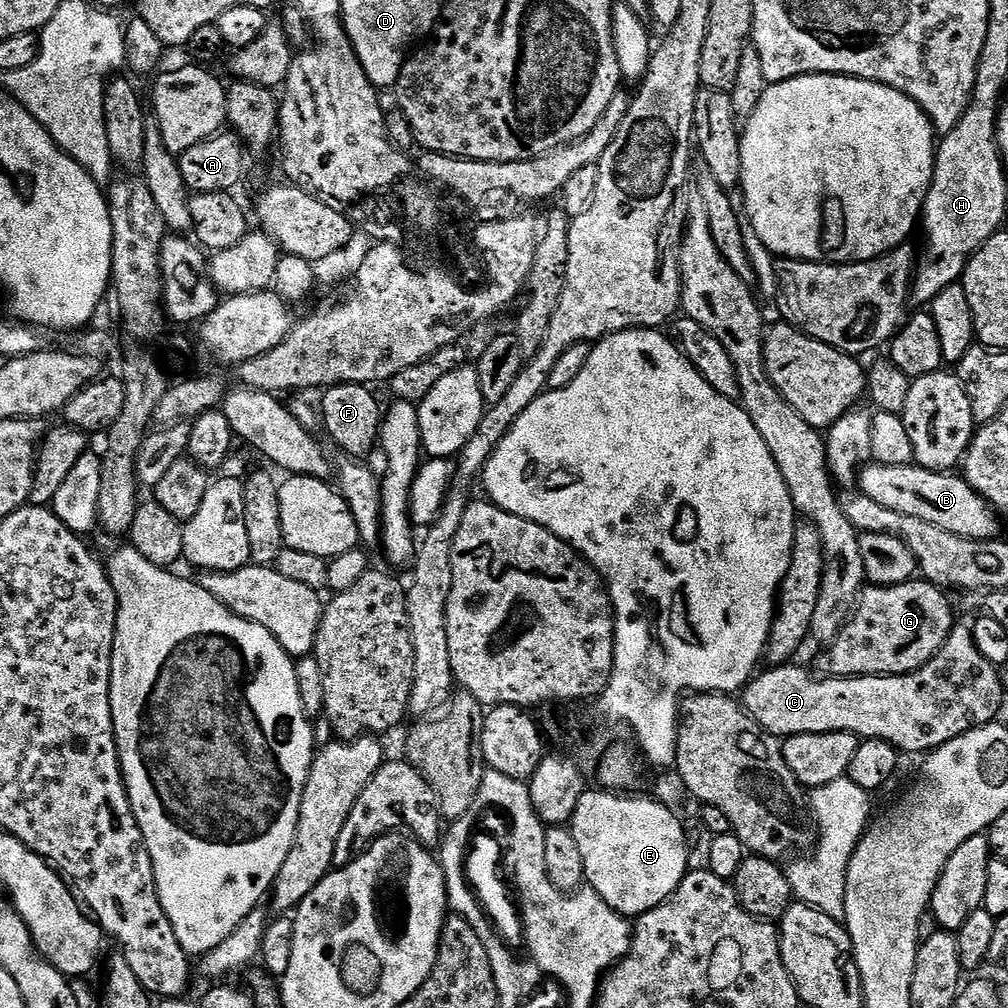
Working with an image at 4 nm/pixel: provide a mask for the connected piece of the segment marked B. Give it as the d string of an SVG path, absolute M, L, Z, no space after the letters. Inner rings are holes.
M873 462L860 472L858 488L863 496L896 511L897 514L910 514L910 518L922 518L922 522L930 522L962 538L994 540L1001 535L1002 520L996 509L984 501L960 474L931 472L915 463L906 466L886 466Z

